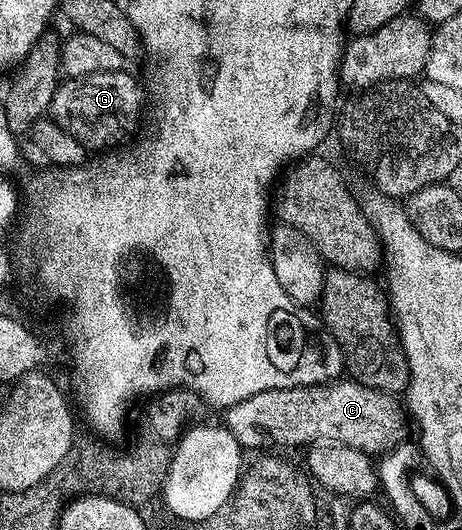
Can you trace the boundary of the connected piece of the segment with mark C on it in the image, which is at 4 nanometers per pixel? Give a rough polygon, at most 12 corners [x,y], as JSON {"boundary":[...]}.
{"boundary":[[352,378],[224,409],[245,450],[406,443],[396,395]]}

